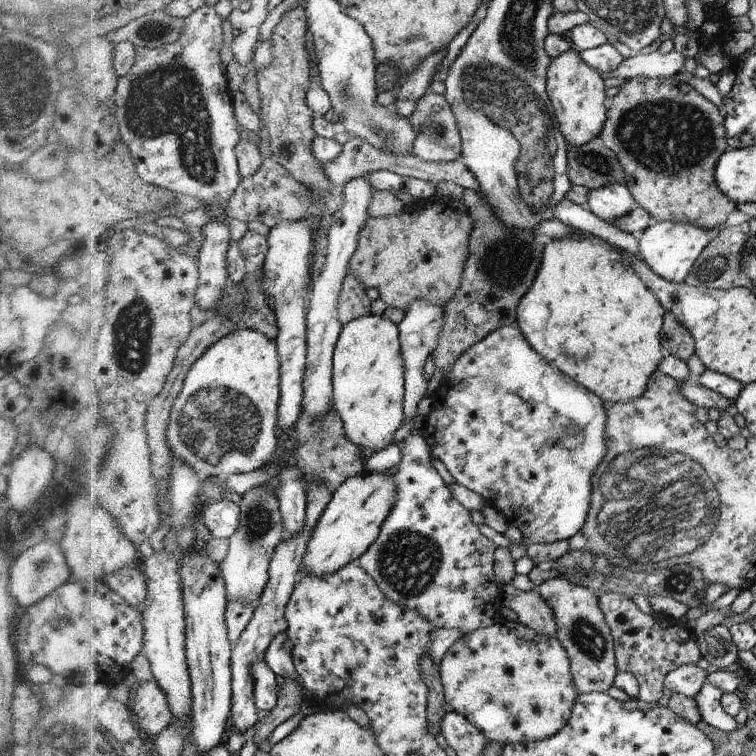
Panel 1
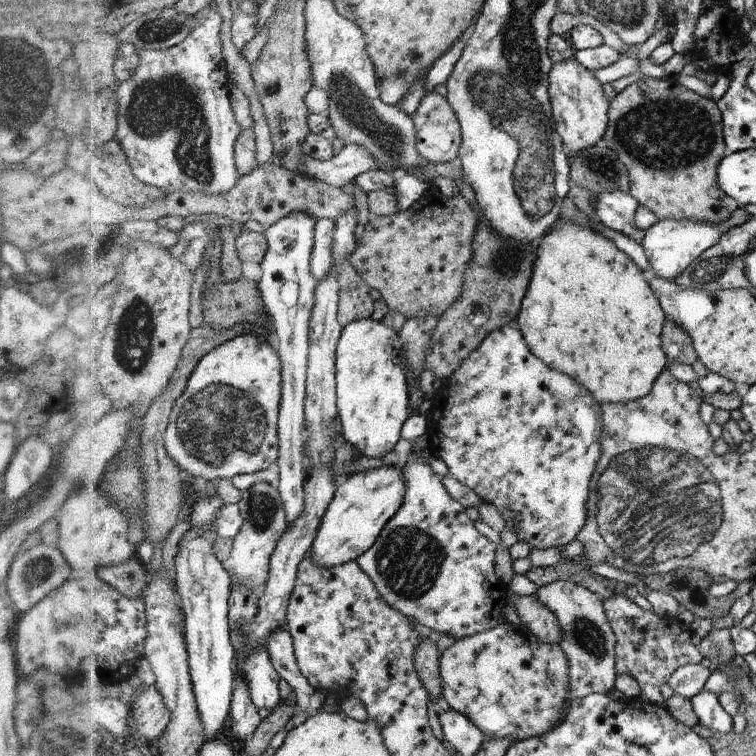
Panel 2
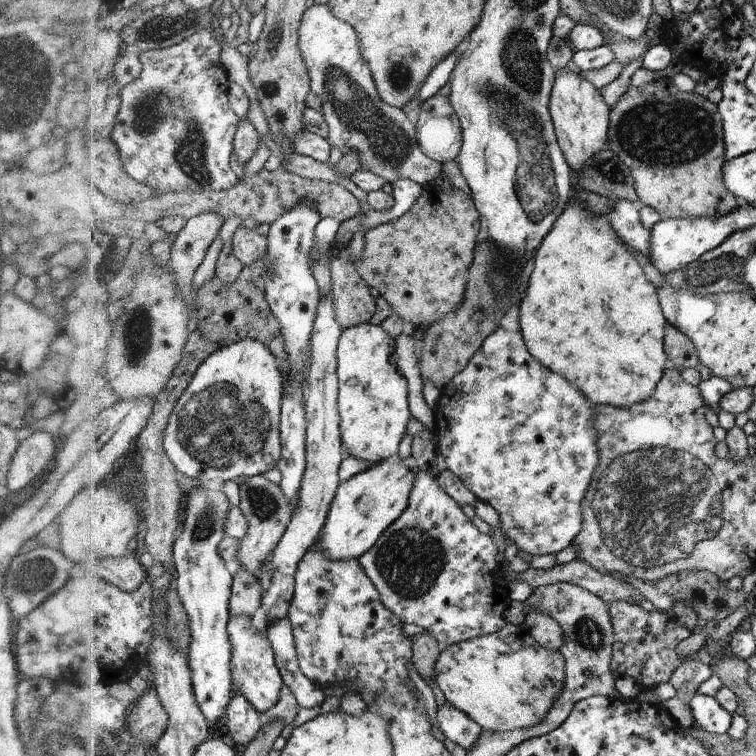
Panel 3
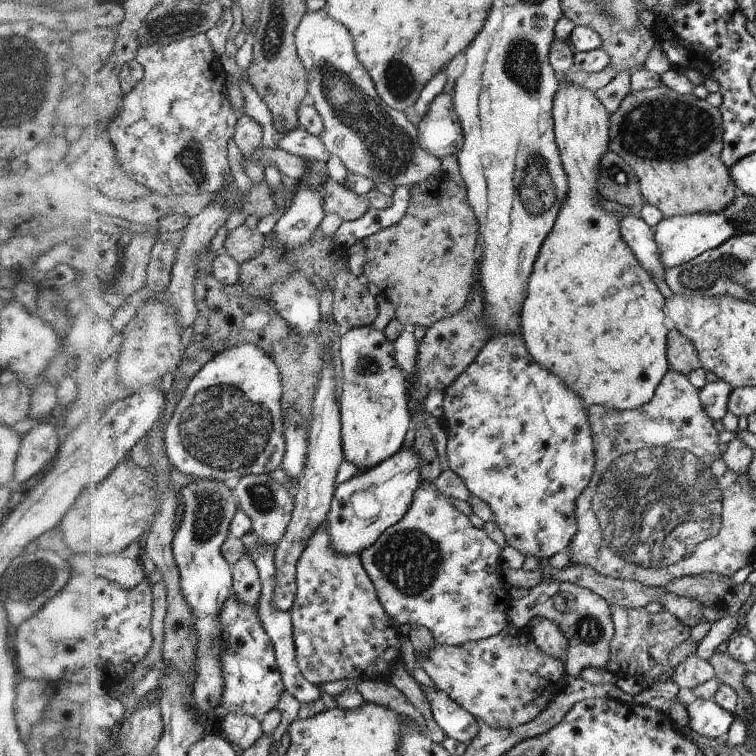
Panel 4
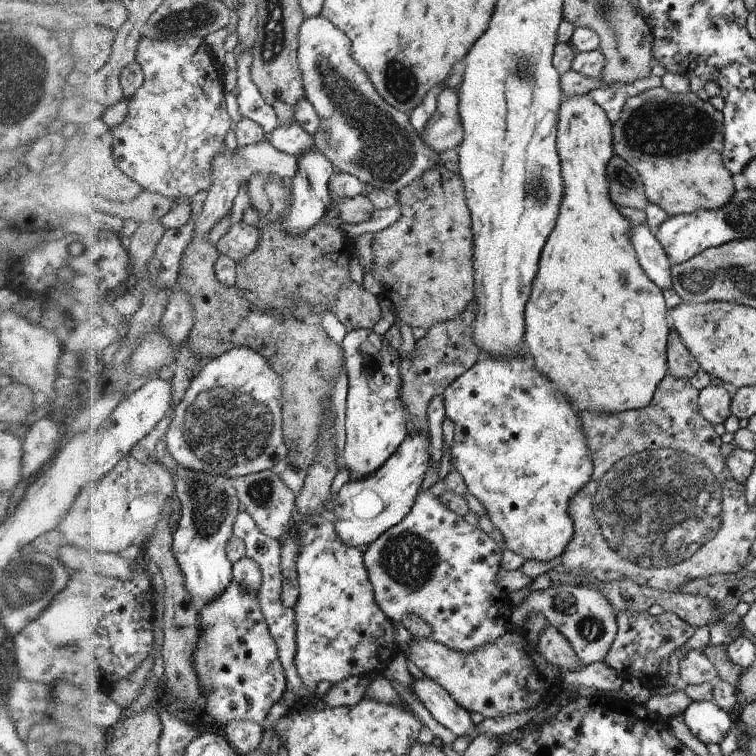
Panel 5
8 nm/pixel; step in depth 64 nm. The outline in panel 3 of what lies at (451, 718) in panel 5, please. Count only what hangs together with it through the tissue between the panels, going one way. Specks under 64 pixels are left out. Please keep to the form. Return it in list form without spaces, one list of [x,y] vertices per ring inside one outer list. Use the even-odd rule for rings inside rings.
[[[450,702],[437,706],[437,722],[440,730],[448,740],[462,746],[464,750],[472,750],[477,744],[478,736],[481,736],[482,727],[477,721],[468,717],[465,712],[452,706]]]

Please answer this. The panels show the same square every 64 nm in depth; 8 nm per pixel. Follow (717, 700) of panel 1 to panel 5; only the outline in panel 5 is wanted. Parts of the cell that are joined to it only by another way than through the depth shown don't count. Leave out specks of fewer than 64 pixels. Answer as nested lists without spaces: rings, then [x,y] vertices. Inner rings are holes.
[[[692,701],[682,720],[700,742],[715,750],[733,727],[735,717],[736,713],[726,712],[713,701]]]

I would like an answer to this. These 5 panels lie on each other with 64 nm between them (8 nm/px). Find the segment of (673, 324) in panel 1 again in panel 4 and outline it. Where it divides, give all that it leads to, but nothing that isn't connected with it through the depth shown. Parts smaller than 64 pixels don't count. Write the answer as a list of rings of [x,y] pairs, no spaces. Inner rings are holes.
[[[670,329],[669,334],[670,370],[685,374],[687,377],[694,370],[702,368],[698,353],[688,338],[682,336],[678,329]]]

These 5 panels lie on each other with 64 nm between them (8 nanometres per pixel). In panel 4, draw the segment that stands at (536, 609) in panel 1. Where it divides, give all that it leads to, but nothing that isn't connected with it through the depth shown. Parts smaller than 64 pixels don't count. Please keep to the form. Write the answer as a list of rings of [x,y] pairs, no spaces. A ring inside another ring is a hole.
[[[531,617],[530,631],[534,642],[542,652],[554,658],[560,658],[566,664],[566,652],[568,652],[568,640],[555,622],[550,622],[545,618]]]

